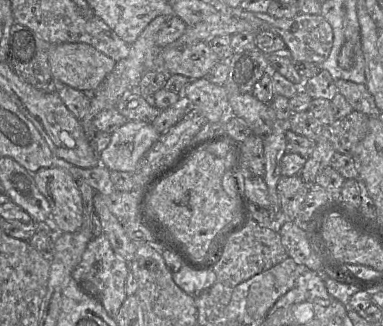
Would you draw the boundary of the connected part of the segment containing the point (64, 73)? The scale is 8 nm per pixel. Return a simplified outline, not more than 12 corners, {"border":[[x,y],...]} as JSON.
{"border":[[85,43],[52,44],[53,80],[94,91],[116,63]]}

